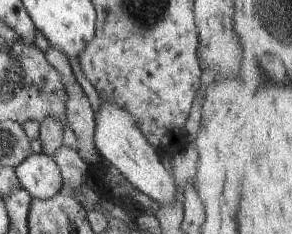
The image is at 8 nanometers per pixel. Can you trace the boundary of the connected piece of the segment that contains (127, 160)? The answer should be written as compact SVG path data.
M100 98L100 109L95 117L93 138L99 155L105 157L110 165L114 165L134 185L134 189L153 199L156 207L169 205L176 199L176 193L181 193L176 189L174 177L162 164L160 153L148 143L148 139L136 125L134 117L119 103L102 101Z

